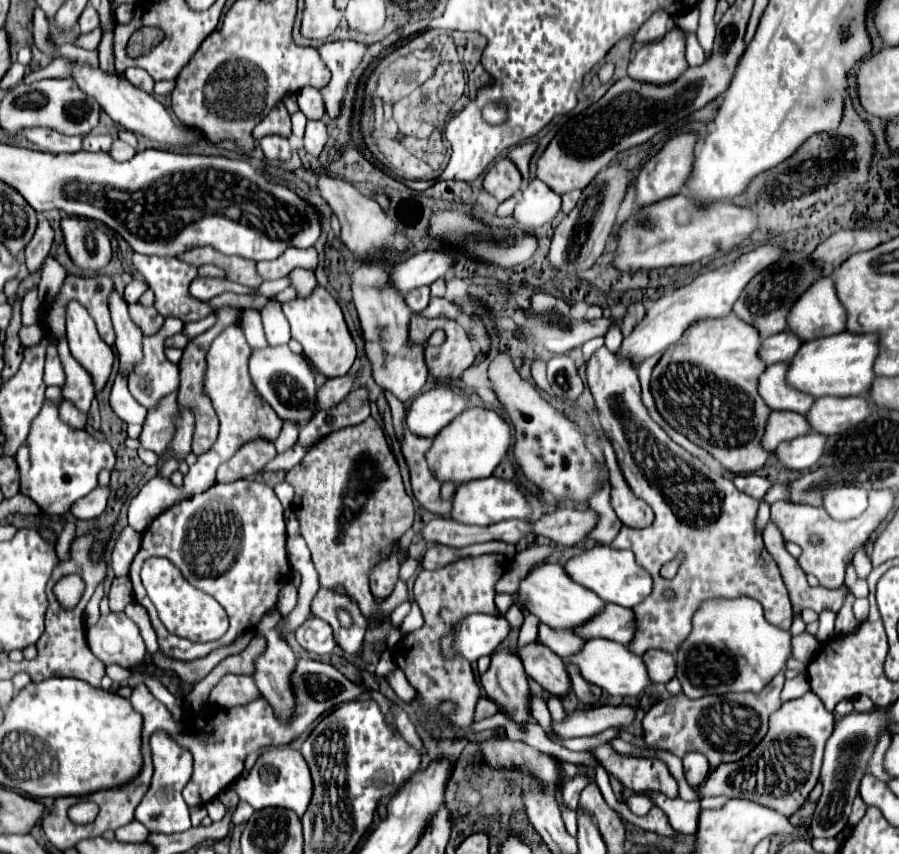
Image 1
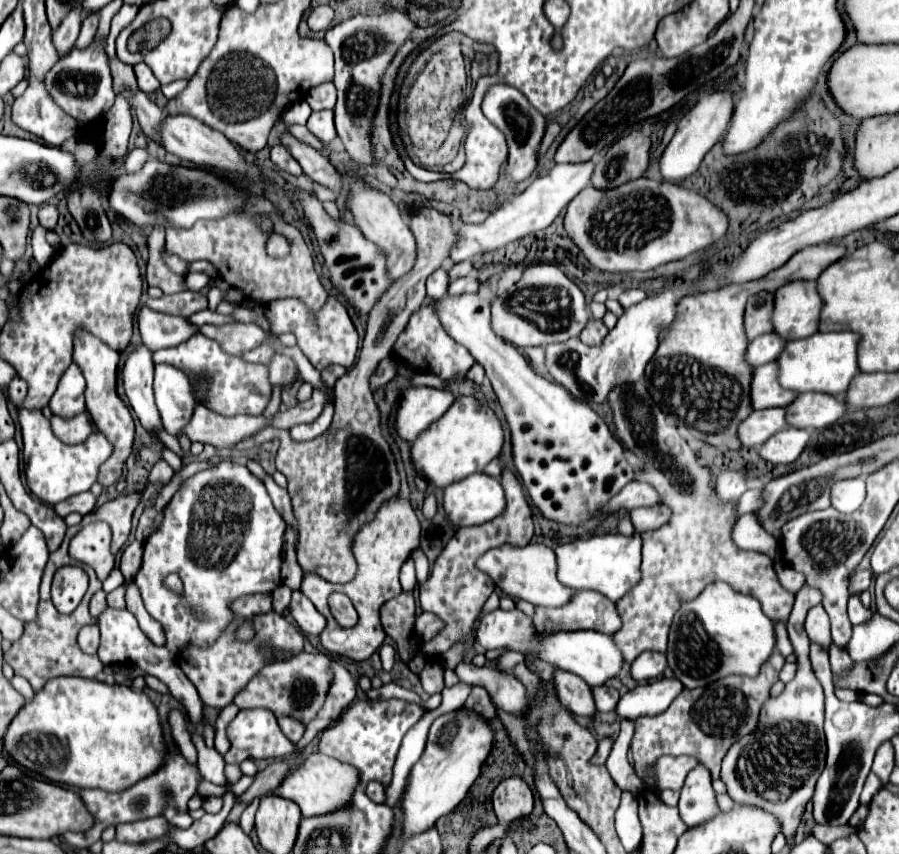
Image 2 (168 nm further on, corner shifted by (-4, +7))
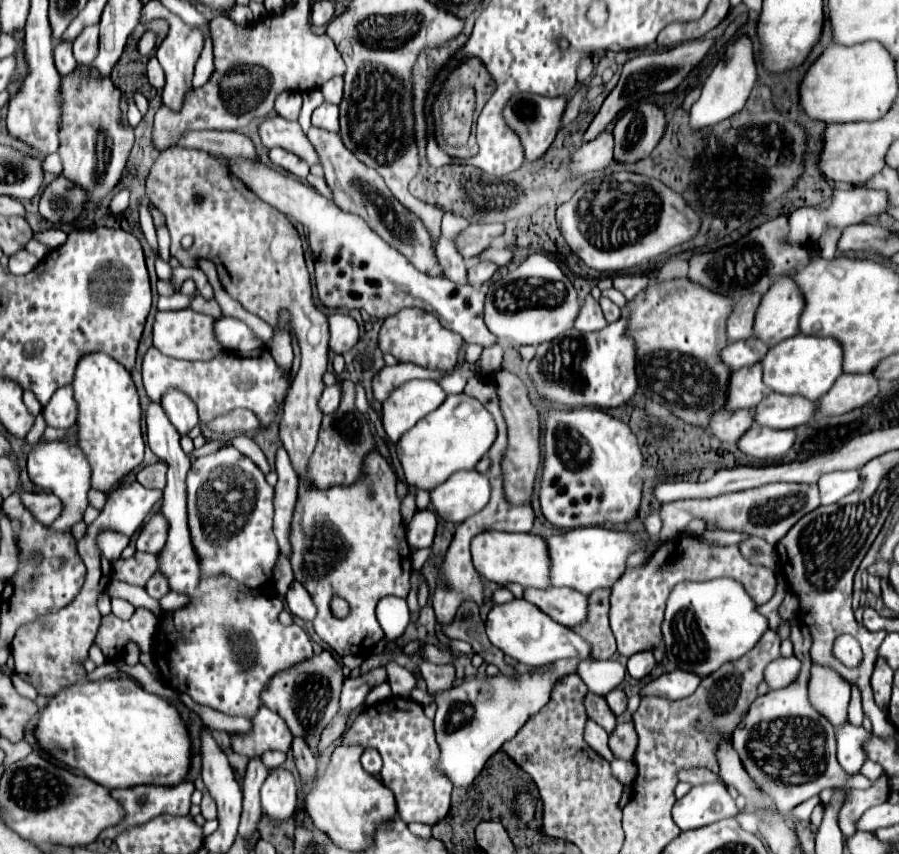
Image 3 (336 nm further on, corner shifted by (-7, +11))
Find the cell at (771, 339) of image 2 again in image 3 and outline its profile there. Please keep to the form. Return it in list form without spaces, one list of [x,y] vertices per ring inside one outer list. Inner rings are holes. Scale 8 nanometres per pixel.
[[[751,337],[751,339],[745,339],[745,341],[729,343],[721,351],[721,357],[723,357],[723,363],[731,365],[731,369],[735,371],[735,369],[753,365],[753,363],[759,363],[767,351],[769,351],[769,347],[765,343]]]

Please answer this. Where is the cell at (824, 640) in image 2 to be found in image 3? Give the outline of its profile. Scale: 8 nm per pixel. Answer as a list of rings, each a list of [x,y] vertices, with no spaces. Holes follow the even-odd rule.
[[[813,665],[809,673],[809,697],[813,709],[823,713],[833,727],[847,721],[847,707],[851,699],[851,687],[830,667]]]

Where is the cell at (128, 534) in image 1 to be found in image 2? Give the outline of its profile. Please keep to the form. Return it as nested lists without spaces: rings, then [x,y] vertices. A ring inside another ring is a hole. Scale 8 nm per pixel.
[[[132,541],[124,553],[122,553],[122,559],[120,559],[120,571],[126,579],[132,579],[138,569],[140,569],[140,563],[142,563],[142,543],[140,541]]]

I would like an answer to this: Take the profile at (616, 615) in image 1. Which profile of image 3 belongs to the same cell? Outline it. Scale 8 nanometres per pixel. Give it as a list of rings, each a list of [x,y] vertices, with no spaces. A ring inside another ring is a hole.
[[[569,587],[523,589],[523,597],[559,625],[579,625],[587,617],[587,595]]]

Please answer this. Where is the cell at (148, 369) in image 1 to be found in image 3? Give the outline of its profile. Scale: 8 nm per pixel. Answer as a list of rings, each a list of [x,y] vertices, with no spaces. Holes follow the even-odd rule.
[[[169,389],[163,395],[163,411],[169,417],[171,425],[177,429],[179,435],[187,435],[195,425],[199,425],[199,415],[197,415],[197,407],[193,405],[193,401],[175,389]]]

